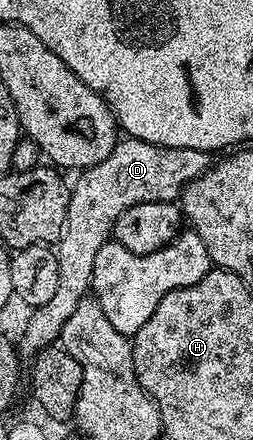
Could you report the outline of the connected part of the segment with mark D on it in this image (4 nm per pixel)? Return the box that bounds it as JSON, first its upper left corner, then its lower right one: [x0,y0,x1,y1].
[21,137,209,355]

